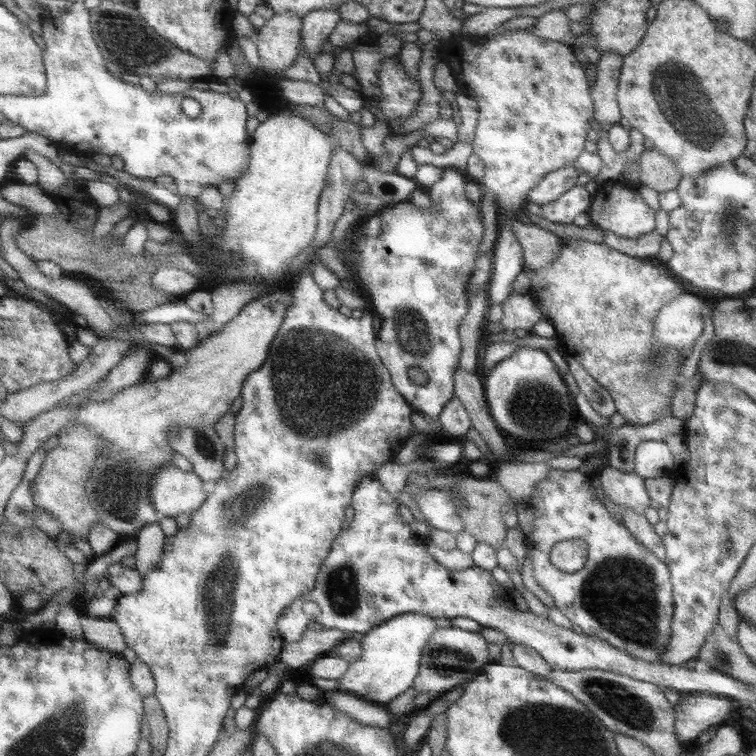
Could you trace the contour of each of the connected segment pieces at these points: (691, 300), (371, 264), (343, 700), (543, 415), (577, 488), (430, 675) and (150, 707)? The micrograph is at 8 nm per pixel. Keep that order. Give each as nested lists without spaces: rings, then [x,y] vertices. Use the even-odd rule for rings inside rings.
[[[694,290],[685,291],[672,302],[665,304],[658,313],[655,339],[666,350],[684,350],[702,336],[704,300]]]
[[[445,167],[443,169],[442,178],[437,180],[436,184],[430,187],[429,196],[434,204],[434,207],[431,209],[421,209],[410,201],[400,201],[399,203],[385,206],[378,212],[382,233],[376,238],[366,238],[363,242],[364,248],[362,248],[359,260],[355,264],[356,268],[354,268],[356,280],[358,280],[359,286],[364,288],[364,292],[366,292],[366,296],[368,296],[368,300],[370,300],[374,312],[376,312],[378,316],[382,316],[383,323],[376,339],[379,358],[387,365],[387,369],[391,373],[391,378],[394,380],[395,388],[404,396],[404,400],[414,408],[415,412],[423,414],[423,416],[429,416],[434,422],[438,421],[446,404],[455,397],[453,374],[456,365],[459,364],[460,352],[462,352],[462,342],[460,341],[458,326],[460,326],[460,322],[466,318],[468,308],[470,308],[470,304],[468,303],[468,282],[470,282],[472,271],[476,268],[478,246],[482,244],[482,236],[484,236],[484,223],[482,222],[481,211],[466,198],[465,180],[468,177],[467,173],[460,172],[457,168]]]
[[[329,693],[328,701],[341,711],[347,710],[356,722],[363,725],[390,730],[393,723],[393,714],[386,705],[366,700],[356,693],[349,693],[344,697],[337,693]]]
[[[519,346],[485,372],[483,384],[489,412],[496,427],[520,440],[542,442],[569,435],[579,420],[563,373],[543,349]]]
[[[552,470],[548,478],[535,484],[531,496],[524,504],[534,514],[532,535],[525,537],[534,576],[538,584],[554,599],[556,608],[573,624],[580,626],[586,635],[594,634],[614,648],[629,652],[634,658],[660,663],[661,656],[669,645],[674,614],[673,586],[667,563],[660,562],[638,542],[624,524],[618,523],[608,513],[604,503],[593,492],[588,475],[580,470]],[[571,539],[583,540],[589,549],[584,567],[574,573],[554,567],[549,557],[550,550],[556,543]]]
[[[453,626],[438,627],[422,649],[420,669],[412,688],[417,694],[428,692],[433,700],[438,699],[458,684],[474,679],[490,662],[492,660],[488,653],[488,642],[482,633],[470,632]]]
[[[156,694],[145,697],[145,706],[147,707],[149,724],[153,730],[150,743],[155,750],[160,750],[161,753],[165,753],[169,748],[172,734],[169,718],[161,700]]]

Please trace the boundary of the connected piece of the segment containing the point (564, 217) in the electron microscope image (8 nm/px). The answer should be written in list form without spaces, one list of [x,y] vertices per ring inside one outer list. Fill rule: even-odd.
[[[574,186],[564,192],[556,201],[542,204],[542,217],[552,222],[570,224],[580,214],[591,206],[592,196],[585,186]]]

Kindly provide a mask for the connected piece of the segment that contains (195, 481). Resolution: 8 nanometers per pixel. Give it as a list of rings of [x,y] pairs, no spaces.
[[[166,466],[156,474],[152,485],[152,502],[166,516],[177,518],[184,513],[194,515],[208,500],[210,485],[196,472],[187,472],[178,466]]]

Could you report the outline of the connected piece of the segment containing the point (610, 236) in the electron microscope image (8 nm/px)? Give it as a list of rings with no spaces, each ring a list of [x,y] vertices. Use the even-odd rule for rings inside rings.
[[[656,228],[648,231],[648,234],[639,236],[637,239],[624,238],[609,230],[603,230],[603,237],[603,243],[610,246],[610,248],[639,259],[656,255],[660,250],[662,241],[665,239],[665,236]]]

